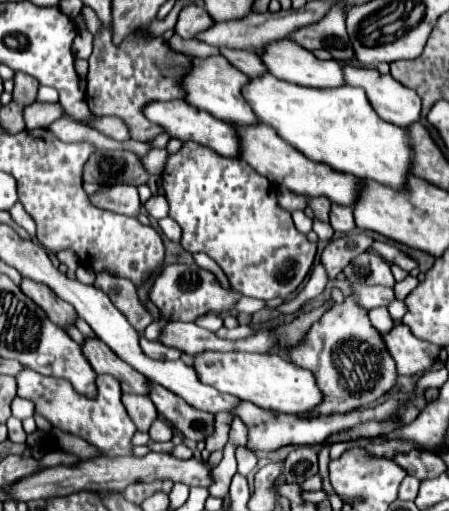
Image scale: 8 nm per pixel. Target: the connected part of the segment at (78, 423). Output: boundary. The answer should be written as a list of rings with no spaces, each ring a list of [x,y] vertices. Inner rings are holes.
[[[26,368],[16,376],[17,395],[34,402],[34,414],[40,414],[46,418],[52,426],[66,430],[70,434],[82,436],[90,444],[98,446],[106,456],[130,456],[130,438],[136,432],[134,422],[124,410],[122,404],[122,392],[120,384],[112,376],[98,376],[98,398],[90,400],[78,394],[70,382],[58,380],[58,378],[48,378],[38,372]]]

